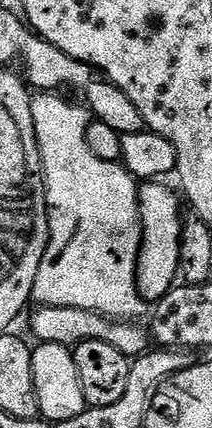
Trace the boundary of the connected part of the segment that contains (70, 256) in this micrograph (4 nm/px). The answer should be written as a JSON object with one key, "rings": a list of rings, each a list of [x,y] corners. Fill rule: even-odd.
{"rings":[[[36,94],[32,97],[32,117],[34,118],[34,131],[36,132],[36,141],[40,147],[40,166],[44,174],[44,193],[48,203],[48,245],[46,254],[42,258],[42,266],[38,266],[38,278],[34,278],[34,290],[32,291],[32,300],[37,305],[49,308],[50,306],[74,306],[78,310],[90,310],[97,312],[99,316],[107,316],[116,322],[136,322],[141,318],[146,302],[141,298],[140,291],[136,285],[136,263],[144,231],[142,230],[142,218],[140,217],[140,189],[135,176],[131,176],[123,163],[115,160],[103,160],[98,158],[90,150],[86,142],[86,130],[93,122],[93,115],[87,107],[79,106],[75,108],[68,100],[63,100],[60,94]]]}

